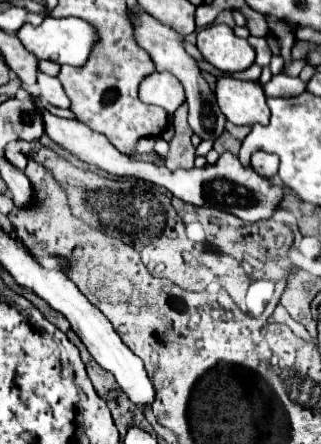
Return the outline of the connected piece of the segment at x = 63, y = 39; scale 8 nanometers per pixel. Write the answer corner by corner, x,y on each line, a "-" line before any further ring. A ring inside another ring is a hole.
46,16
40,26
34,26
30,22
24,24
16,32
16,36
36,58
52,60
52,62
58,62
58,64
70,64
70,66
82,66
86,62
86,56
90,54
90,48
94,44
94,40
98,38
94,28
90,28
90,24
86,24
84,20
78,20
78,18
50,18
50,16

